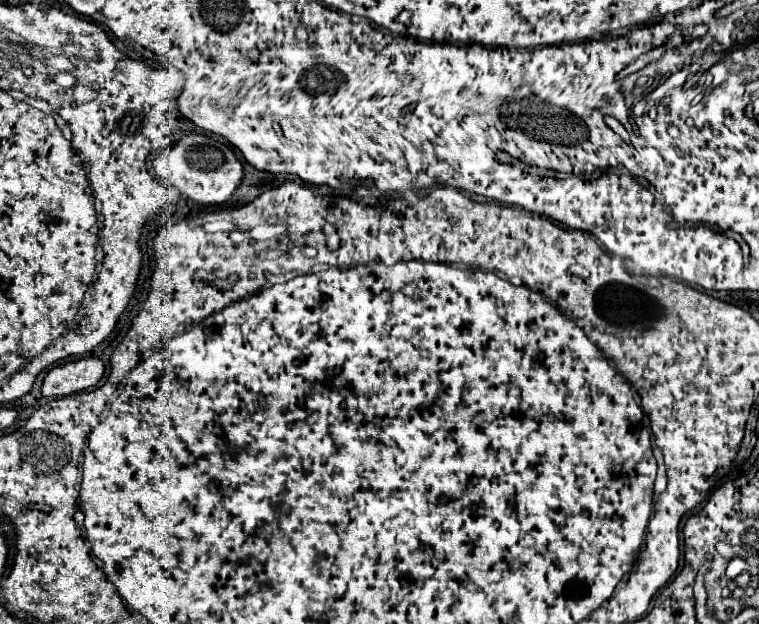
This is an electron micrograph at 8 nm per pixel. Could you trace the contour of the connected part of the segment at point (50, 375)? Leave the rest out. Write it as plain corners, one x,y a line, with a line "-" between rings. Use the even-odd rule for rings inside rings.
81,358
75,362
67,362
51,368
45,374
41,392
47,398
75,394
95,386
103,378
103,372
105,372
105,366
99,358

